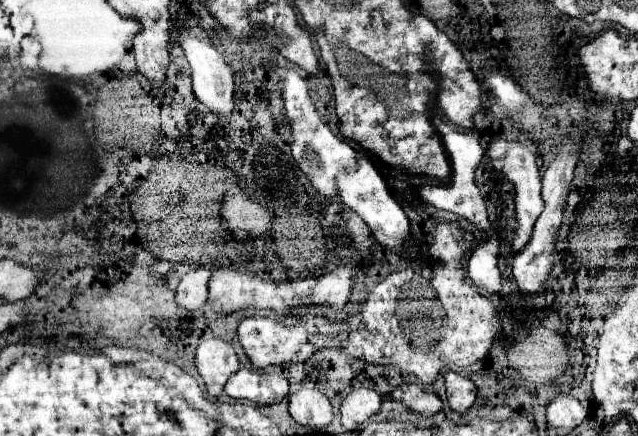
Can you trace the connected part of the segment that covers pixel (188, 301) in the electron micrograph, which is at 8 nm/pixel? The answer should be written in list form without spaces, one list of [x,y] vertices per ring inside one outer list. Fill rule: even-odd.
[[[192,270],[180,280],[180,308],[194,312],[206,304],[210,274],[210,270]]]

